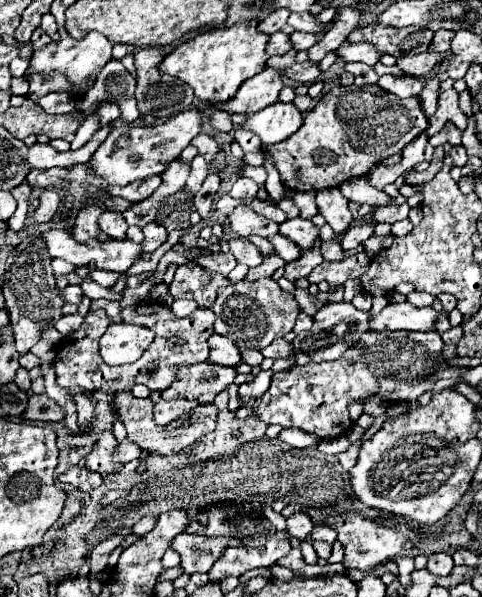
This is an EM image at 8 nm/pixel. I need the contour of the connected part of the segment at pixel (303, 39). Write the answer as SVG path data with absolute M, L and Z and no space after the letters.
M332 19L332 21L328 23L328 27L324 27L322 33L298 33L298 31L294 31L294 33L290 35L294 49L296 49L296 51L300 51L300 49L310 49L310 47L316 43L316 39L322 37L322 35L330 29L330 25L334 25L334 21L336 21L336 19Z

